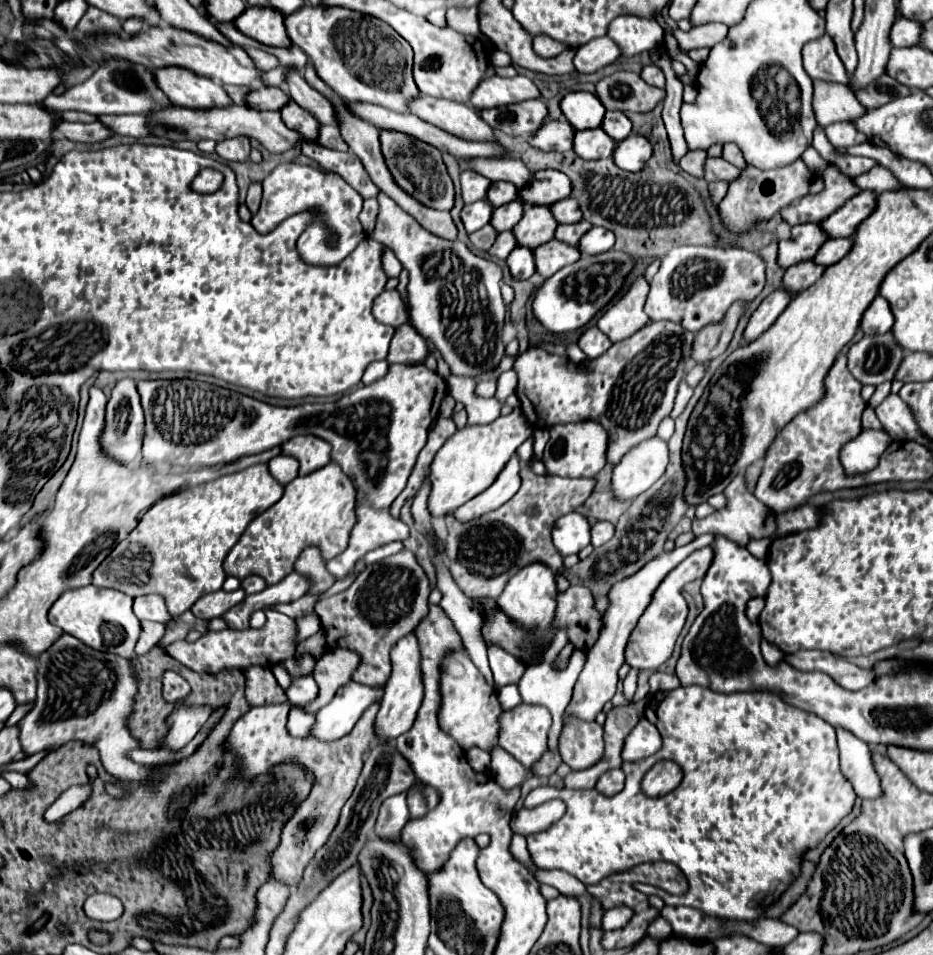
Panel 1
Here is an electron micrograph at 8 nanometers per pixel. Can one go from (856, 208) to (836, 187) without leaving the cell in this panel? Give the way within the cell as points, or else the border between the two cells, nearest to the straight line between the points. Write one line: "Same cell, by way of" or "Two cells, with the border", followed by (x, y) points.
Two cells, with the border (819, 224), (845, 205), (847, 201), (855, 197), (855, 195), (861, 193), (862, 190)

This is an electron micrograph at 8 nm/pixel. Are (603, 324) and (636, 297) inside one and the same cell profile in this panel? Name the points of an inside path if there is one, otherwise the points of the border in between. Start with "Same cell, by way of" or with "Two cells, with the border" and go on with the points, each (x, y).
Same cell, by way of (621, 309)

